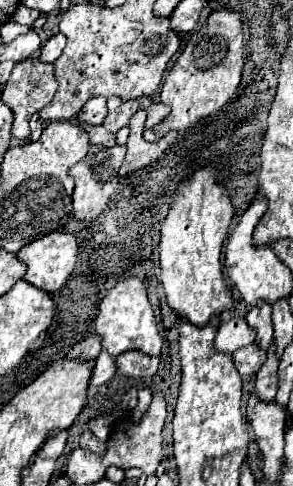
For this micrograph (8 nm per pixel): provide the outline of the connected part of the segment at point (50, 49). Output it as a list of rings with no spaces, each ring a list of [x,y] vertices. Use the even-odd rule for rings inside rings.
[[[56,33],[52,35],[46,45],[40,49],[40,59],[42,61],[48,61],[48,63],[54,63],[60,55],[62,55],[62,49],[66,45],[66,37],[62,33]]]

